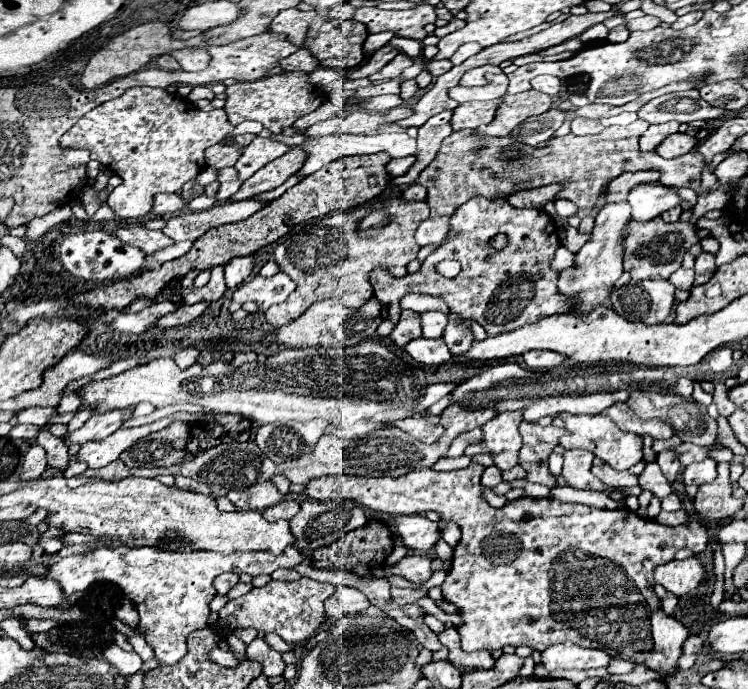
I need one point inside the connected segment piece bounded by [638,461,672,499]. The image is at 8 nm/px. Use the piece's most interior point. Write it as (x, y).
(652, 479)

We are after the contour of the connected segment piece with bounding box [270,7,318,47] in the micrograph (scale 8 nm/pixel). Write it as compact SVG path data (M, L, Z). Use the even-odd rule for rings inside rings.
M296 7L284 9L274 17L270 31L286 33L290 43L294 43L296 47L302 47L304 39L306 39L306 31L316 15L318 15L318 11L300 11Z

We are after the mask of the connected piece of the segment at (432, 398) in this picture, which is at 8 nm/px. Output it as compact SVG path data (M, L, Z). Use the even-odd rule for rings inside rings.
M436 383L436 385L428 385L426 389L426 397L418 403L418 409L428 409L432 403L436 403L438 399L442 399L444 395L450 395L454 391L454 383Z

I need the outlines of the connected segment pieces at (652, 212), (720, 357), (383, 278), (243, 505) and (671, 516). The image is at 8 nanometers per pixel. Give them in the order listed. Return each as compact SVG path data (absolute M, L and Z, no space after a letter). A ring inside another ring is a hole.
M648 183L632 189L632 193L628 195L628 201L632 205L634 221L650 221L660 213L664 213L666 209L680 205L682 199L674 189L662 183Z
M724 347L724 349L716 349L716 353L710 353L710 367L712 371L726 371L732 365L732 349Z
M498 197L498 199L472 199L468 203L464 203L458 211L456 217L452 217L452 225L450 231L456 231L458 235L454 239L450 239L448 243L444 243L442 247L438 247L432 255L428 255L420 267L418 273L408 273L404 277L392 277L390 271L386 267L378 267L370 273L370 283L374 287L374 297L388 307L388 319L396 325L400 319L400 299L408 293L424 293L424 295L432 295L432 297L440 297L446 301L448 309L452 313L460 313L466 319L472 319L476 323L480 323L484 327L484 331L490 337L496 337L500 333L508 333L514 331L518 327L524 327L528 323L536 323L544 317L556 315L556 313L568 313L578 305L578 299L568 299L566 295L562 295L558 291L558 271L554 271L550 267L556 249L562 245L560 241L560 229L554 223L554 219L542 211L542 209L516 209L512 207L506 199ZM498 233L504 233L510 241L504 249L494 249L489 245L489 240ZM442 259L456 259L462 265L462 271L458 277L454 279L446 279L442 277L434 265Z
M272 481L252 485L244 490L232 489L226 497L236 505L236 509L242 509L242 511L262 511L282 501L282 495L278 493Z
M678 511L678 513L660 513L656 517L660 523L664 525L682 525L688 521L688 513L686 511Z

